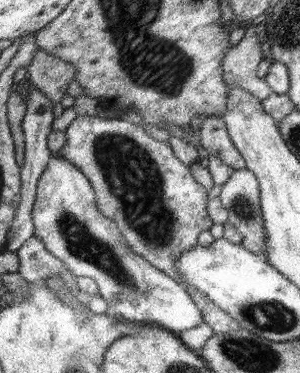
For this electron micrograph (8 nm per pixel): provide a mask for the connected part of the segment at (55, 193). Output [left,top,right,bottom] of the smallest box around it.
[32,152,203,333]

